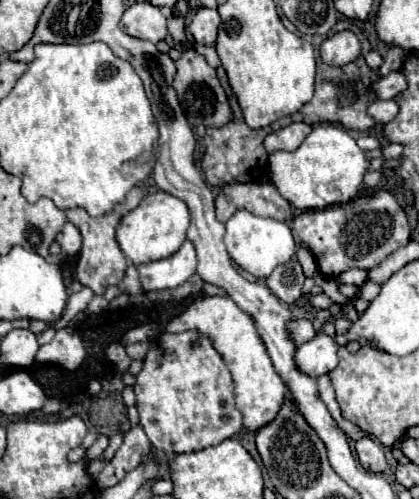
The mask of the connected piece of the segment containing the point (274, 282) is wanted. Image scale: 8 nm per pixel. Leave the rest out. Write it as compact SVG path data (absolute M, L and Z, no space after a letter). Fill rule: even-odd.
M290 261L286 265L280 265L272 271L272 275L266 279L266 285L270 291L288 305L298 305L302 301L302 285L304 285L304 273L298 261Z

